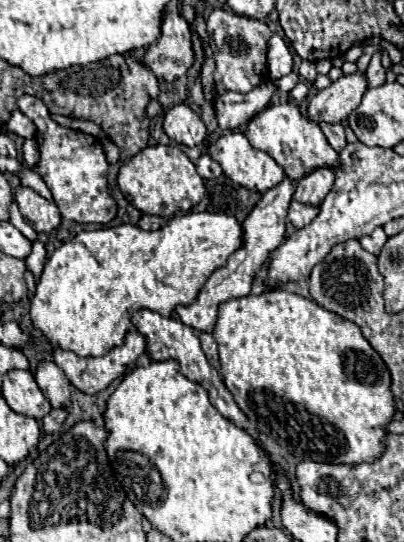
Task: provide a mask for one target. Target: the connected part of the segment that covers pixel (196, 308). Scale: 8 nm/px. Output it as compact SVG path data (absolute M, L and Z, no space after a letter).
M284 179L280 185L268 189L260 203L254 207L254 211L248 215L248 219L242 223L244 227L244 243L240 245L240 249L236 249L226 267L216 269L208 281L204 283L202 291L198 293L196 301L192 305L180 305L176 307L176 315L182 323L186 323L188 327L196 329L196 331L204 331L204 333L212 333L214 325L216 325L216 317L218 317L218 305L230 299L240 299L250 295L250 287L252 281L256 277L256 271L260 271L260 267L266 263L270 251L274 251L282 241L284 241L284 231L286 231L286 213L288 213L288 205L292 201L292 193L294 193L294 181Z

